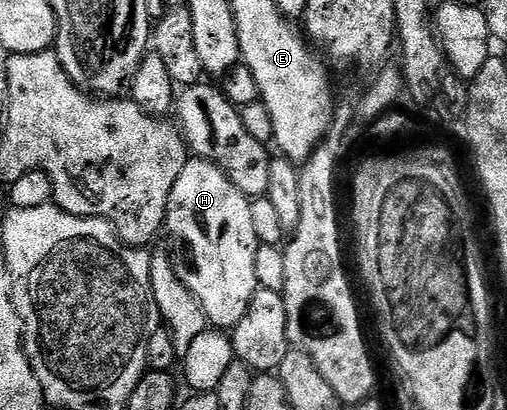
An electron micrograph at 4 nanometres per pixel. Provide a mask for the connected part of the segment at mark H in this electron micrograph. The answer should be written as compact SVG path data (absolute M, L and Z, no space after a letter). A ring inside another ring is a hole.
M198 159L188 160L187 165L177 175L177 183L173 183L173 191L169 195L167 204L167 219L165 222L165 237L171 240L170 256L175 263L177 275L185 287L194 295L203 309L204 318L211 321L216 330L230 331L235 328L245 315L251 297L260 288L256 258L260 245L257 235L253 231L253 218L249 212L251 201L240 189L233 187L233 183L220 171L212 161Z

